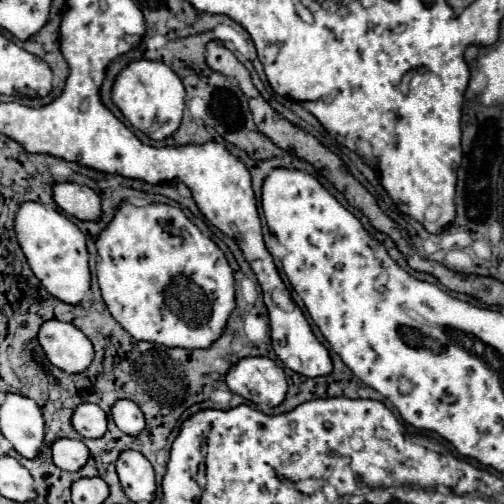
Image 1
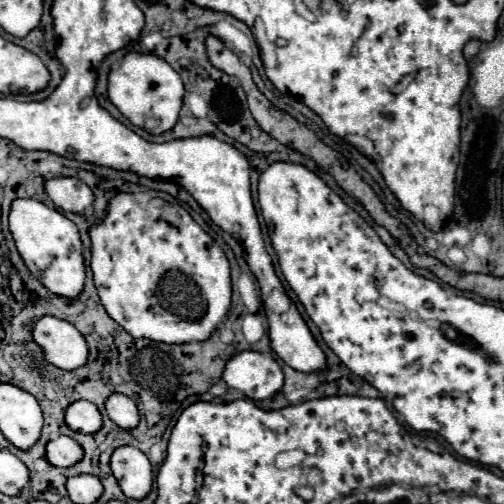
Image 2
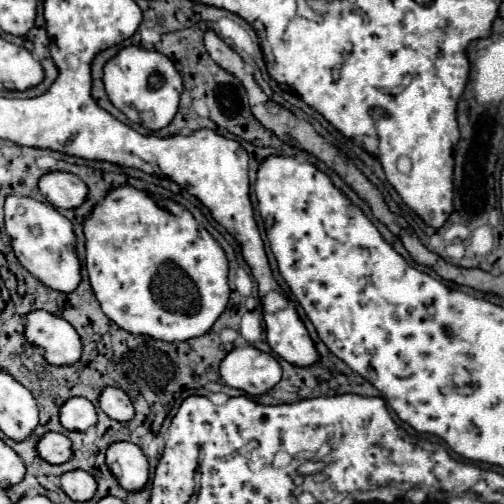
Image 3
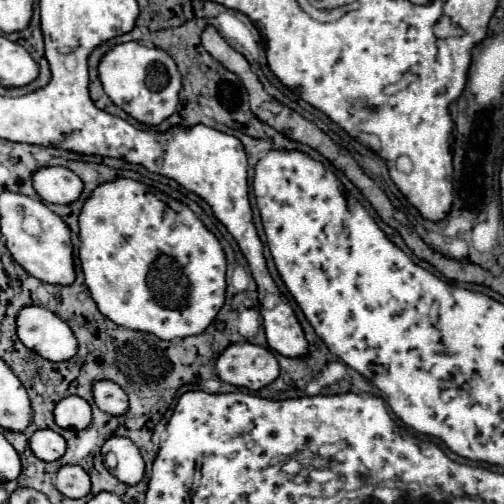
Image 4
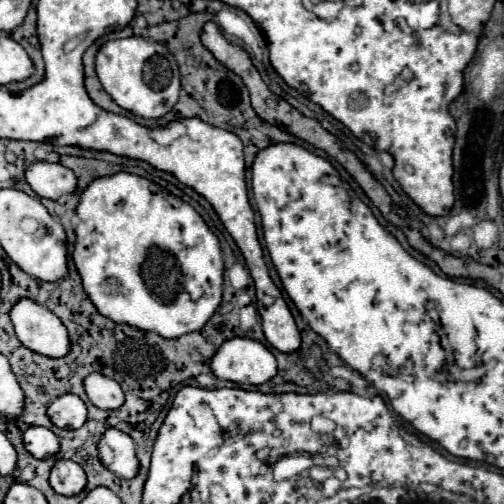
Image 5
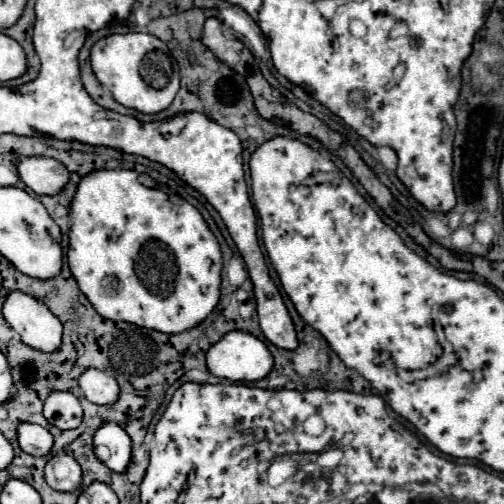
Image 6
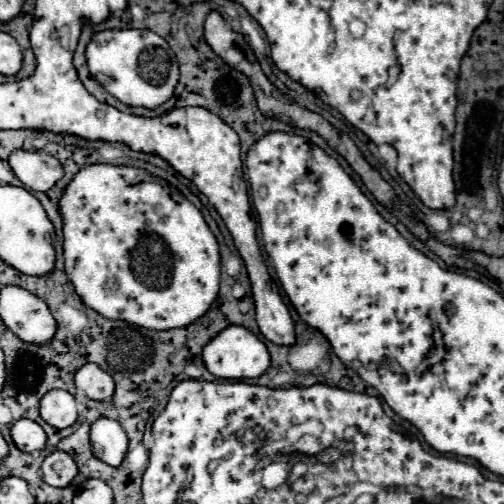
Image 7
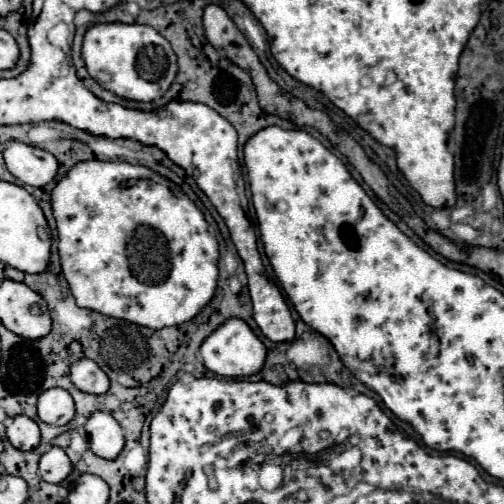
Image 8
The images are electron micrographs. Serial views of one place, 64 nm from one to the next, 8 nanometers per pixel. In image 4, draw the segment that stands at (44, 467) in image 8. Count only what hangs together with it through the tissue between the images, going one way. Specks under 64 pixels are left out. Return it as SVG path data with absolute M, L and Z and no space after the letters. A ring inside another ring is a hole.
M64 466L56 474L56 488L68 498L84 498L90 486L90 476L80 466Z

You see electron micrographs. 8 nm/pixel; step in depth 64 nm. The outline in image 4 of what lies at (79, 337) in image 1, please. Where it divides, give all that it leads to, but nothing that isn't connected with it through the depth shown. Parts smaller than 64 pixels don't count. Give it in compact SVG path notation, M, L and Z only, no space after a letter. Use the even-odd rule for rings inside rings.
M26 306L20 310L18 338L26 348L50 362L66 362L78 352L78 342L70 326L40 306Z

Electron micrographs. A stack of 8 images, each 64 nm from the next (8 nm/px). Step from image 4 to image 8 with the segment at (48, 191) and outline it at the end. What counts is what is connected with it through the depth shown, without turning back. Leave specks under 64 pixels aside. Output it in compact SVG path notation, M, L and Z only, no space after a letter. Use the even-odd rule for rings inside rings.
M12 142L4 150L4 160L20 184L34 188L44 188L58 174L58 160L50 152L36 146Z

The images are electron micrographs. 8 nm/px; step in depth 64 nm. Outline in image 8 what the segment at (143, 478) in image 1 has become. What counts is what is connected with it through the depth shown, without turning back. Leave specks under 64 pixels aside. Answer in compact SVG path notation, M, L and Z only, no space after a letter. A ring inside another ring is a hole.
M94 412L86 422L90 450L106 460L116 460L124 448L124 434L120 424L108 412Z

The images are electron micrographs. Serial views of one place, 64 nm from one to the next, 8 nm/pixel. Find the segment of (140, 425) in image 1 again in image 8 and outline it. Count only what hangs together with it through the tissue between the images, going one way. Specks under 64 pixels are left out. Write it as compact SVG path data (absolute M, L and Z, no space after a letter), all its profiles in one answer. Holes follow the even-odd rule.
M80 360L72 364L70 378L74 386L86 394L106 394L110 388L110 378L100 370L100 366L92 360Z

